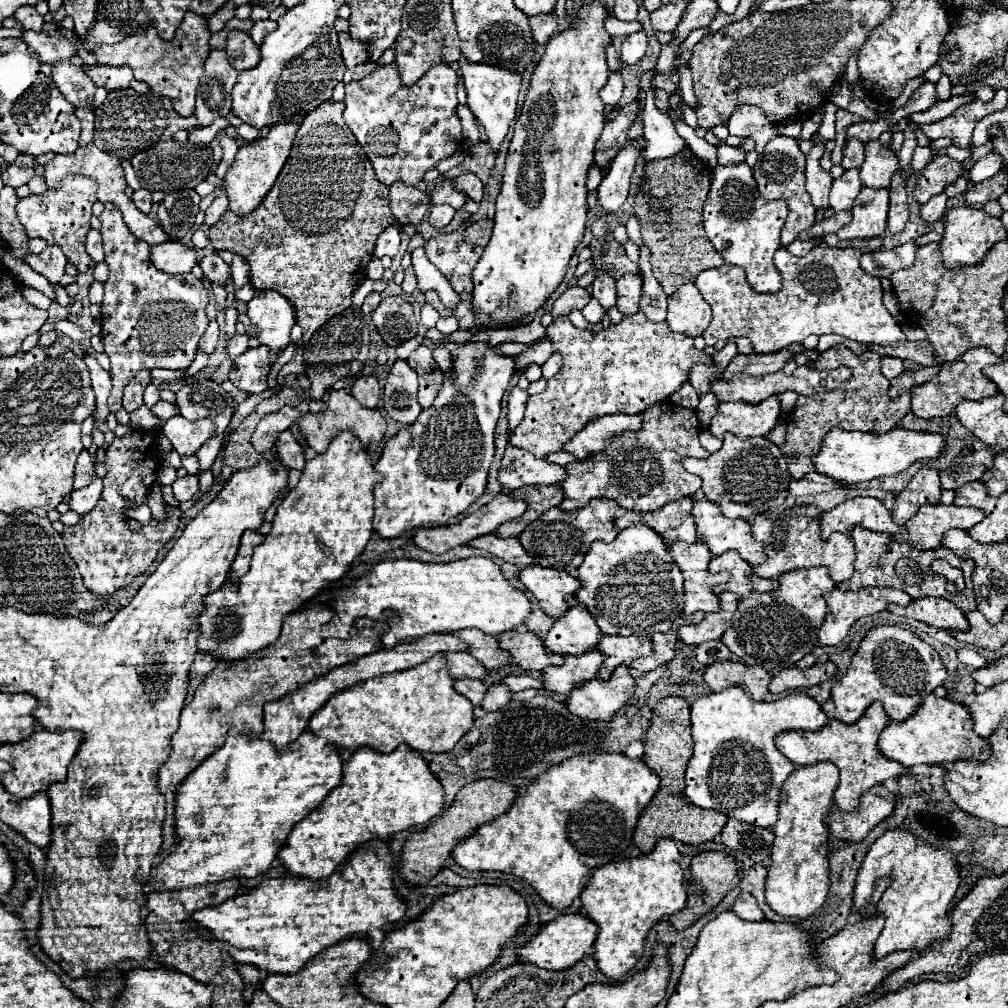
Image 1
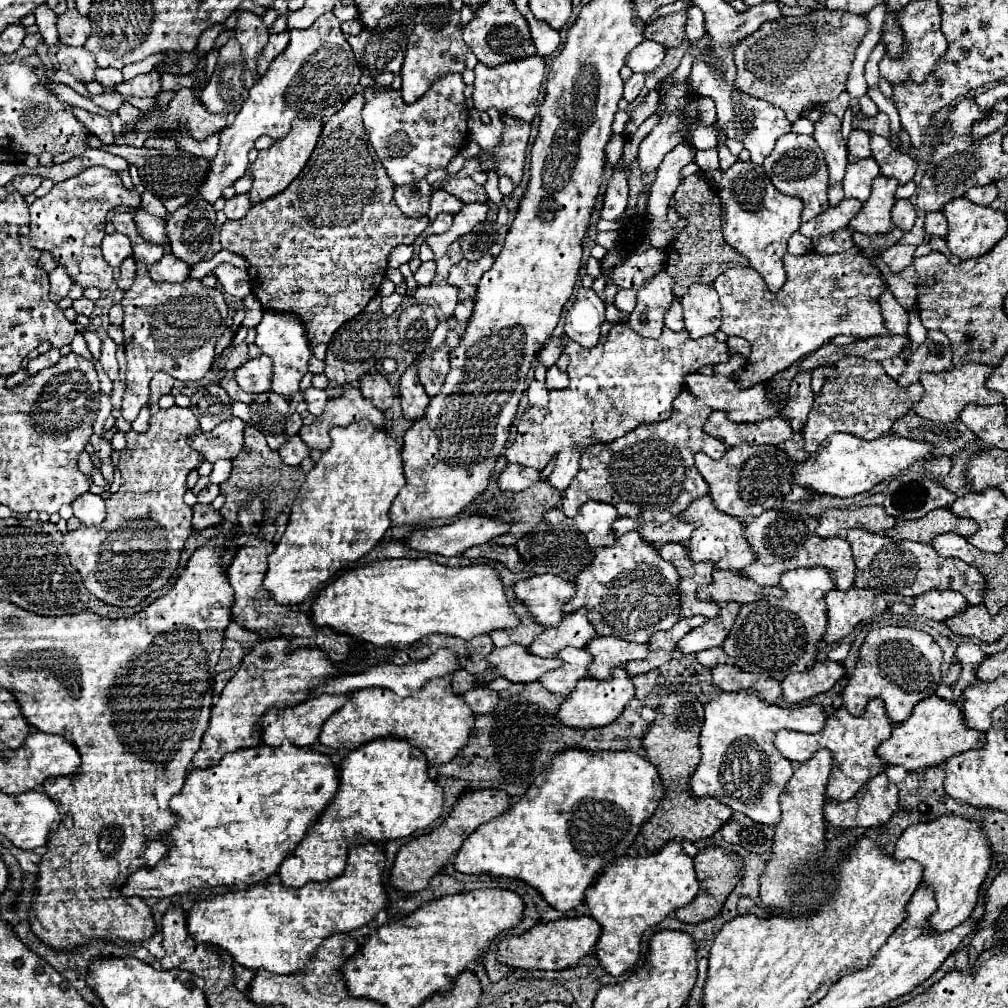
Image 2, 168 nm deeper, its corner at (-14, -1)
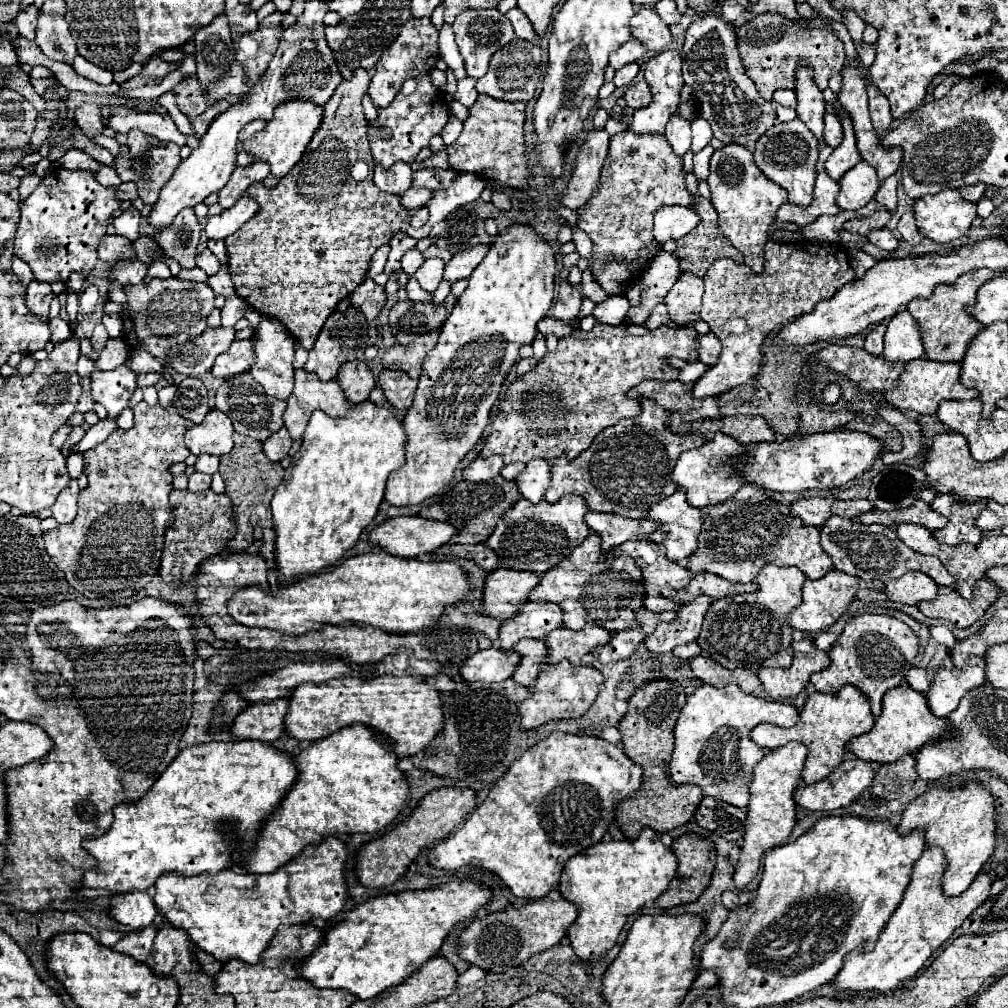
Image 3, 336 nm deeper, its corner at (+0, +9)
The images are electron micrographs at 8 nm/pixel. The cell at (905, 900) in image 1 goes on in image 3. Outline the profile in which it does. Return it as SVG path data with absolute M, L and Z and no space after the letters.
M969 782L963 788L955 788L955 790L931 788L929 792L921 794L919 798L907 804L905 812L901 814L897 832L907 836L909 832L919 828L925 828L925 844L927 846L935 844L945 854L947 870L943 872L943 880L941 880L945 896L949 898L959 896L971 886L981 866L993 854L993 846L995 846L993 796L977 782Z

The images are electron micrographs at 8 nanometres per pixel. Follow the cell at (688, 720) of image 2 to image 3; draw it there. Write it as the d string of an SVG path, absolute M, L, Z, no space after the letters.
M653 680L629 698L629 710L617 726L623 736L621 742L625 754L643 768L643 782L637 794L617 806L619 826L629 840L639 836L641 826L649 826L661 834L669 832L689 822L701 804L701 788L697 784L671 784L667 770L667 764L673 756L673 728L685 702L687 694L681 684L673 680Z

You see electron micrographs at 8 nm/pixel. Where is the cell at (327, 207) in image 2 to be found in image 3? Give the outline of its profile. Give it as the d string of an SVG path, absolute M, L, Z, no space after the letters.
M357 68L355 69L353 78L343 80L343 82L337 86L337 90L333 92L331 100L323 106L323 120L321 120L317 132L313 134L313 138L311 138L307 150L303 152L301 160L293 166L293 170L291 170L287 176L283 176L283 178L279 180L279 184L277 184L275 188L265 188L261 182L251 184L251 186L247 188L247 194L259 204L259 210L257 210L255 216L253 216L251 220L247 220L235 234L231 234L231 236L225 238L225 248L227 248L227 254L229 254L229 272L231 272L231 280L233 280L233 284L235 284L237 294L239 294L249 306L253 306L257 312L269 314L269 316L277 318L281 324L285 324L285 328L297 338L297 342L299 342L305 350L311 350L311 348L313 348L315 338L317 338L321 326L325 324L327 316L335 312L337 304L339 304L341 300L349 298L351 292L367 278L367 268L369 268L369 262L371 262L371 256L375 254L375 250L377 250L381 244L387 244L387 242L391 240L391 236L393 236L395 232L399 232L399 230L405 226L407 218L409 218L409 210L403 208L399 196L389 196L387 192L381 192L381 190L373 184L371 172L369 172L369 176L367 176L365 180L361 180L361 182L357 182L357 180L351 178L351 166L357 164L357 162L365 162L369 168L375 168L373 158L371 158L371 154L369 154L369 140L367 140L367 128L365 128L365 126L367 126L367 120L365 120L365 114L363 114L363 108L361 108L361 98L363 98L363 94L367 92L369 82L371 82L369 72L363 68Z

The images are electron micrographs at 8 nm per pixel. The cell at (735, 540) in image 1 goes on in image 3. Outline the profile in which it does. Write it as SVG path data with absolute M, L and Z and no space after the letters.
M677 490L675 494L653 506L649 518L661 522L661 526L649 536L649 540L663 544L671 560L685 562L697 552L703 514L701 510L687 504L683 490Z

